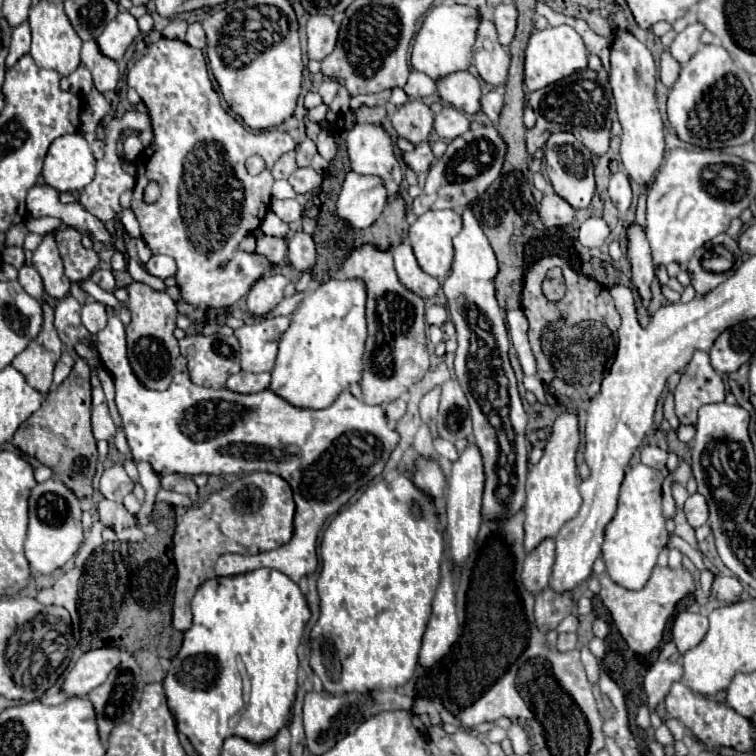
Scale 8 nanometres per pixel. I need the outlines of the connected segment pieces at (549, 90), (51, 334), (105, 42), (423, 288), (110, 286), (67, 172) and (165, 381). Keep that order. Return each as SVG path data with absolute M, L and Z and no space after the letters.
M594 70L572 74L556 84L550 84L542 90L536 90L528 96L528 104L538 116L538 122L532 130L526 132L528 154L534 156L538 148L548 140L552 132L568 130L572 132L594 156L604 156L610 146L610 126L616 118L616 104L612 96L606 96L608 86L602 86Z
M42 304L44 308L44 326L36 340L30 342L30 346L18 354L12 362L12 366L26 378L26 382L36 388L40 394L48 394L52 386L52 372L54 364L58 362L64 344L58 338L58 332L52 324L52 308L48 304Z
M120 12L112 22L108 22L104 32L96 38L96 44L104 56L112 58L114 62L120 62L124 58L126 48L138 34L140 30L136 18L130 12Z
M398 244L394 246L392 250L392 256L394 256L394 268L396 268L396 274L400 278L400 282L414 294L418 294L420 298L432 298L440 284L436 278L428 276L416 262L416 256L410 248L410 244Z
M96 270L92 276L90 276L92 282L96 282L102 290L106 292L114 292L114 276L110 270Z
M64 134L56 138L44 160L44 180L58 192L78 194L94 178L96 158L82 134Z
M132 282L128 286L128 308L132 314L132 322L126 328L126 340L128 340L128 360L138 376L138 380L148 390L166 390L172 382L172 368L176 358L180 356L178 340L174 338L176 330L176 304L166 292L156 292L146 284Z

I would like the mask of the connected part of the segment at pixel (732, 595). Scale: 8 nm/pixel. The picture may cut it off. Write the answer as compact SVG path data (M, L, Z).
M716 576L712 584L712 592L720 602L736 602L742 594L742 584L732 576Z

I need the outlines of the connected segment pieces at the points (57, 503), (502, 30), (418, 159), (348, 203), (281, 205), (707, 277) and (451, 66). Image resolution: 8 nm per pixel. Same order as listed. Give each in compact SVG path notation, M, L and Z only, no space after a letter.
M50 478L32 488L28 498L28 536L24 554L34 572L52 574L56 568L62 568L70 558L74 558L82 542L80 516L82 508L78 498L58 478Z
M500 4L492 10L492 22L498 30L498 42L508 46L516 32L516 6L514 4Z
M422 142L412 152L402 152L402 162L414 172L426 172L430 168L432 160L434 160L434 154L432 154L432 146L428 142Z
M348 172L336 202L336 216L358 230L364 230L376 222L384 204L386 190L380 178Z
M272 200L272 212L284 222L296 222L302 218L304 210L298 200Z
M698 250L698 254L690 260L688 272L690 272L690 278L692 278L692 286L696 288L698 294L706 294L708 290L714 290L718 284L722 284L722 282L730 276L730 272L722 272L722 274L706 272L706 270L702 268L702 256L700 256L700 250Z
M438 4L434 6L424 22L422 28L418 30L412 46L412 68L418 72L424 72L430 76L434 82L440 78L452 74L452 72L462 72L468 70L472 64L472 44L476 40L476 30L480 24L480 12L470 6L460 6L460 4Z

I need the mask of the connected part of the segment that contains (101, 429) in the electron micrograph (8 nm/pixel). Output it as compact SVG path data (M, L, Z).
M92 388L92 432L96 440L110 440L116 432L102 388Z

